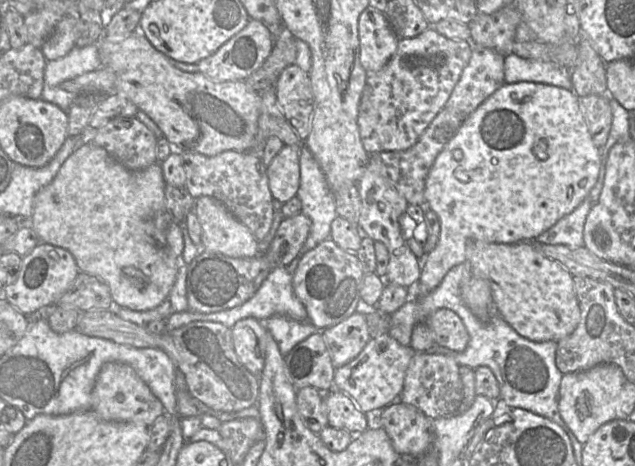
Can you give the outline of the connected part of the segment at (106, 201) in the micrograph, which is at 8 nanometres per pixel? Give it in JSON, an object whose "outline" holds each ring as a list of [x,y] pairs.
{"outline":[[[82,142],[62,164],[51,183],[41,188],[35,195],[33,214],[29,224],[35,230],[42,242],[68,250],[74,256],[77,267],[81,272],[93,275],[102,280],[109,287],[113,305],[135,311],[151,310],[159,306],[165,299],[169,299],[169,294],[176,281],[181,263],[180,258],[174,255],[167,243],[166,245],[160,245],[155,242],[154,219],[157,215],[166,212],[165,185],[161,162],[157,161],[141,170],[131,170],[111,157],[104,148],[97,146],[92,142]]]}

